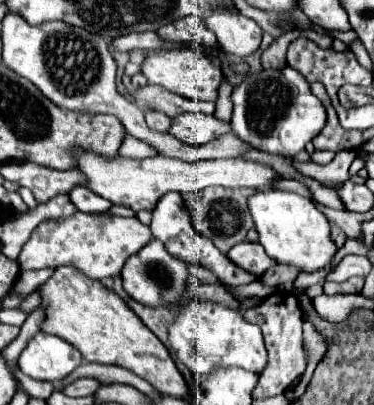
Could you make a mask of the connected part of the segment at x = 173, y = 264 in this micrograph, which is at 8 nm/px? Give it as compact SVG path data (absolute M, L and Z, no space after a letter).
M151 241L141 251L133 253L121 271L123 289L131 299L135 299L145 307L179 305L187 291L187 277L189 277L189 265L171 257L161 245L161 241Z

